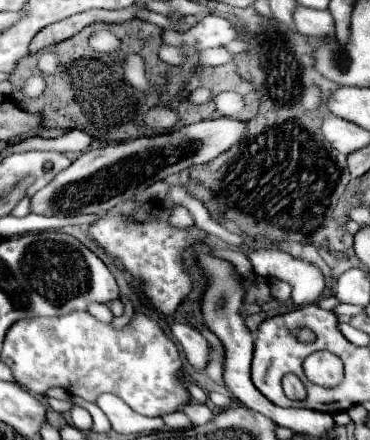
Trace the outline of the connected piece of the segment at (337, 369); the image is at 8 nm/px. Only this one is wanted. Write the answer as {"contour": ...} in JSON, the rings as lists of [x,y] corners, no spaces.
{"contour":[[[317,351],[311,353],[303,363],[305,375],[323,387],[335,387],[335,383],[341,383],[344,378],[344,365],[333,353],[329,351]]]}

